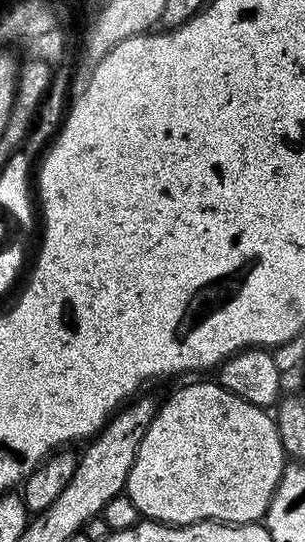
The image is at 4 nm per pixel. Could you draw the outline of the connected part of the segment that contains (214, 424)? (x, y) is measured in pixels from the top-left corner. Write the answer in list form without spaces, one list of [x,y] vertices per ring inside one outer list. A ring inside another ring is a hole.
[[[195,381],[192,385],[183,385],[164,405],[162,402],[156,408],[153,423],[149,423],[149,431],[145,431],[145,439],[141,439],[141,447],[137,447],[137,459],[129,471],[125,490],[125,496],[133,499],[133,507],[137,507],[140,518],[159,521],[163,525],[192,525],[198,521],[224,521],[226,525],[253,525],[266,518],[267,508],[277,491],[277,483],[282,479],[285,468],[283,444],[275,426],[274,416],[264,406],[249,403],[233,395],[233,391],[229,391],[224,385],[211,381]]]

